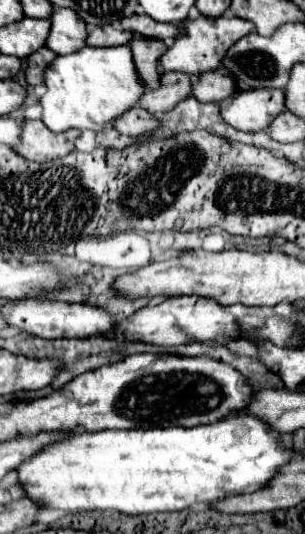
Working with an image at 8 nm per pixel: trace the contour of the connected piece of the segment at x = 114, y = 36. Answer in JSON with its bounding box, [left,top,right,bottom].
[87,24,133,46]

